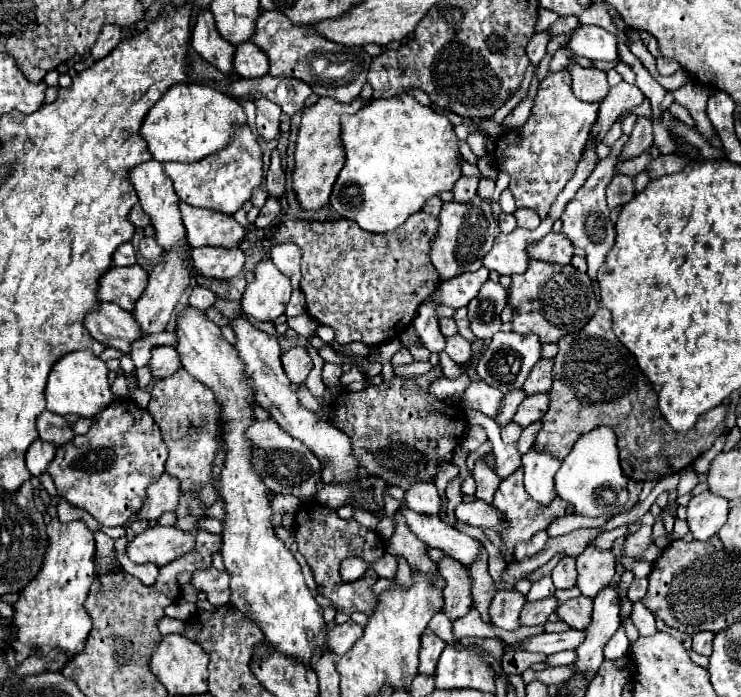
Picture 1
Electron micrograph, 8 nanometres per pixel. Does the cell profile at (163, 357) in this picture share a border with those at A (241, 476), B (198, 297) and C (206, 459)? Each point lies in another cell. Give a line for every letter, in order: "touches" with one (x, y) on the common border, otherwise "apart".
A: touches (178, 356)
B: apart
C: touches (168, 375)

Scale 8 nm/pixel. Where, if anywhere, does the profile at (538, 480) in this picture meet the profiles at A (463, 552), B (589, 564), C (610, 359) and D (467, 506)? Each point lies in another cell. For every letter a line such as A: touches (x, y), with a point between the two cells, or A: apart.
A: apart
B: apart
C: touches (548, 452)
D: apart

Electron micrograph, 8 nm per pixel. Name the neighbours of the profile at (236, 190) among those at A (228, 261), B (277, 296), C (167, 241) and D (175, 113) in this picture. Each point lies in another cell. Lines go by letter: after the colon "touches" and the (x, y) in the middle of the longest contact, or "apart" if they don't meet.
A: apart
B: apart
C: touches (171, 181)
D: touches (210, 153)

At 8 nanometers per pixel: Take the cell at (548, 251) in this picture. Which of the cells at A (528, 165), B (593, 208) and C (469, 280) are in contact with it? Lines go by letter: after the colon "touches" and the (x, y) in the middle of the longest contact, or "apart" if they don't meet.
A: apart
B: touches (568, 238)
C: apart

